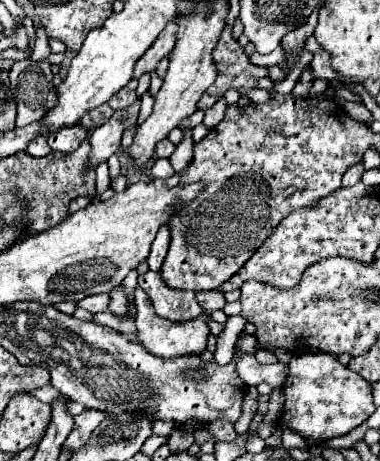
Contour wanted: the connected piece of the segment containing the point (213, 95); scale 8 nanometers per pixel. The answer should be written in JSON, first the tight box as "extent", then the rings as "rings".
{"extent":[199,25,267,109],"rings":[[[227,25],[219,37],[219,43],[215,47],[215,65],[221,71],[215,79],[215,83],[205,91],[205,95],[199,99],[199,109],[209,109],[213,103],[217,103],[225,91],[237,89],[239,93],[247,93],[255,87],[255,83],[267,75],[265,67],[257,67],[249,61],[245,55],[245,49],[231,37],[231,27]]]}

